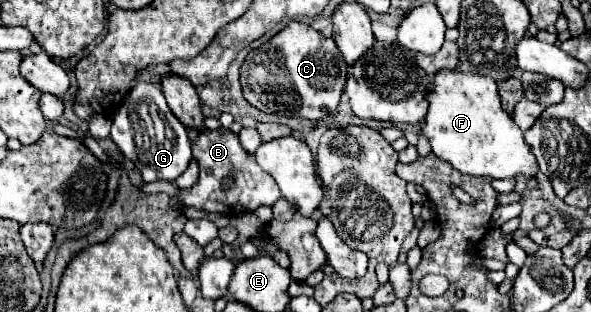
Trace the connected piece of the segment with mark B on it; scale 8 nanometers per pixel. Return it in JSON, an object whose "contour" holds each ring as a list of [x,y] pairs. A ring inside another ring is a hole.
{"contour":[[[217,128],[217,130],[203,130],[195,140],[193,140],[193,158],[199,164],[199,180],[195,186],[181,190],[179,198],[197,210],[203,212],[219,212],[219,214],[239,214],[239,212],[253,212],[255,208],[267,204],[273,206],[279,198],[281,192],[275,184],[275,180],[255,162],[253,154],[247,154],[241,144],[237,134],[233,134],[227,128]],[[225,178],[233,178],[233,186],[229,190],[221,188],[221,182]]]}

